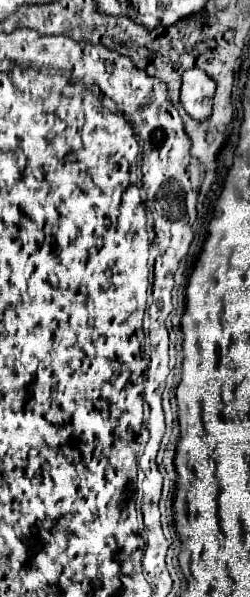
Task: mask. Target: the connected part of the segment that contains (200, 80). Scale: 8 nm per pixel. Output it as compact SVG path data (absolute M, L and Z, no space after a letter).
M187 70L183 74L181 106L193 120L201 122L211 116L213 96L215 96L215 82L203 70Z

